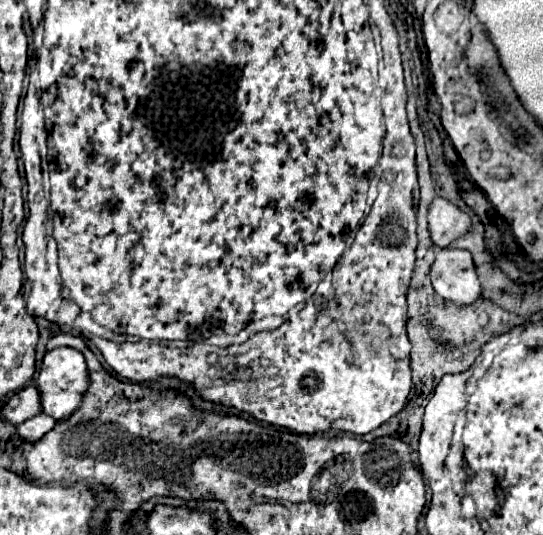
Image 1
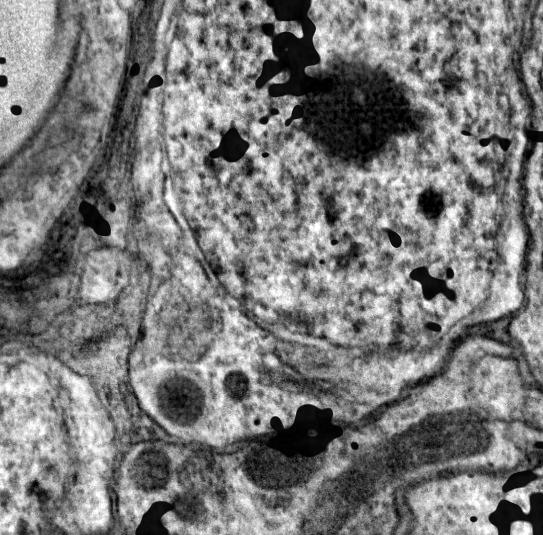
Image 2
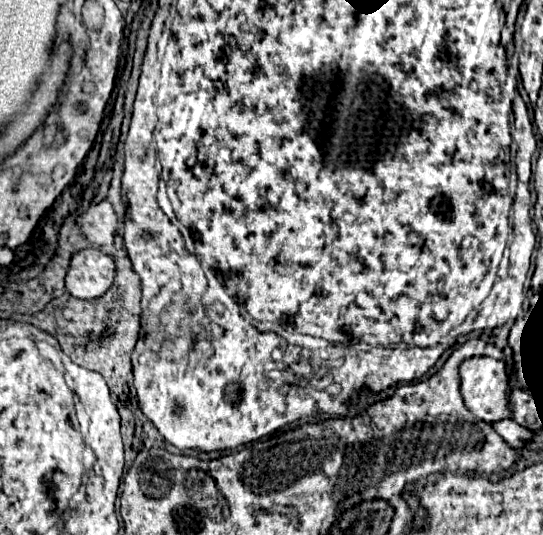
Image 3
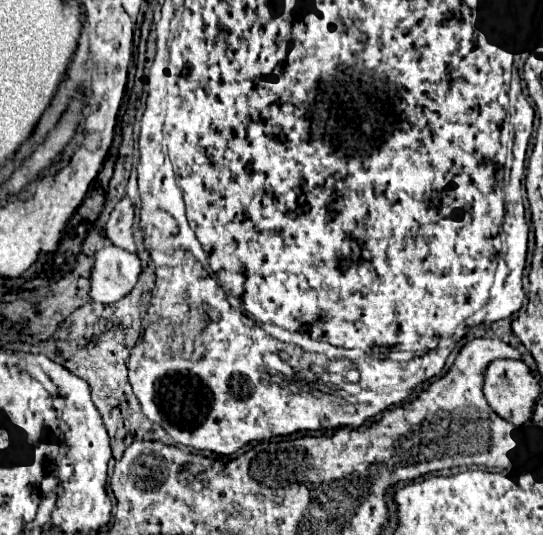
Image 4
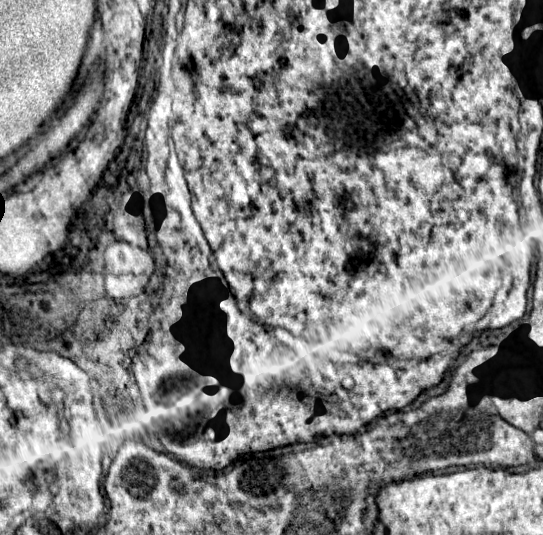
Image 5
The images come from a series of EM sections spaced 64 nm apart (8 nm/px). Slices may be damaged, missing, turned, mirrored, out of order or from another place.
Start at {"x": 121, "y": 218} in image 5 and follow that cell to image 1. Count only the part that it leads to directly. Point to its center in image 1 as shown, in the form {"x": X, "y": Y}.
{"x": 447, "y": 223}

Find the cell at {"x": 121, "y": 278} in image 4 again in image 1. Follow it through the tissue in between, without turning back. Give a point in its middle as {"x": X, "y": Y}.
{"x": 454, "y": 275}

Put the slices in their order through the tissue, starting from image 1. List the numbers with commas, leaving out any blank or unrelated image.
1, 3, 2, 4, 5

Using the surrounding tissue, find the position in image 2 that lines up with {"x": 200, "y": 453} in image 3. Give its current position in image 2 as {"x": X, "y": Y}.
{"x": 202, "y": 440}

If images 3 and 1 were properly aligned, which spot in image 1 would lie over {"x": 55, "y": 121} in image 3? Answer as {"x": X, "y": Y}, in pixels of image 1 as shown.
{"x": 483, "y": 121}

